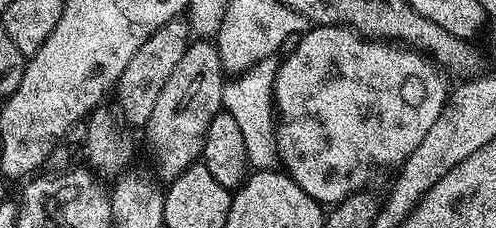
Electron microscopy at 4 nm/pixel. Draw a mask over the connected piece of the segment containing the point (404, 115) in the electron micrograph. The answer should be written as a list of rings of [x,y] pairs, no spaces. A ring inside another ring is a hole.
[[[315,25],[308,33],[307,31],[308,29],[294,42],[294,44],[296,43],[295,50],[287,58],[284,56],[280,60],[279,70],[276,73],[274,87],[276,151],[278,164],[282,166],[288,177],[292,177],[314,201],[327,207],[334,207],[344,201],[346,197],[350,197],[352,193],[366,190],[368,188],[367,180],[370,179],[374,169],[392,168],[391,170],[394,170],[407,161],[409,155],[413,155],[413,151],[417,151],[417,143],[421,143],[421,139],[425,139],[425,135],[429,135],[429,127],[433,127],[433,123],[437,123],[441,111],[447,105],[449,84],[447,85],[446,79],[439,74],[440,66],[430,56],[424,55],[414,48],[392,43],[387,39],[372,39],[346,25]]]

